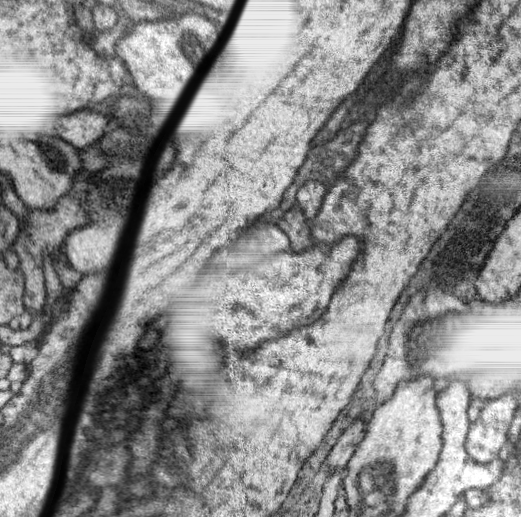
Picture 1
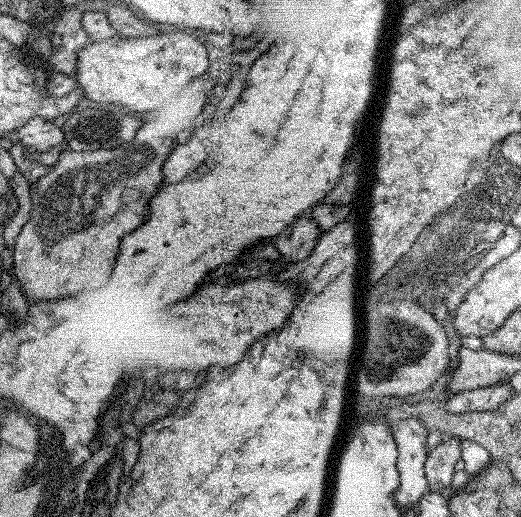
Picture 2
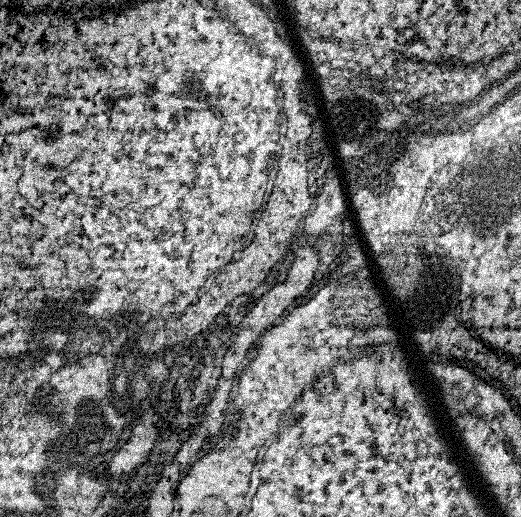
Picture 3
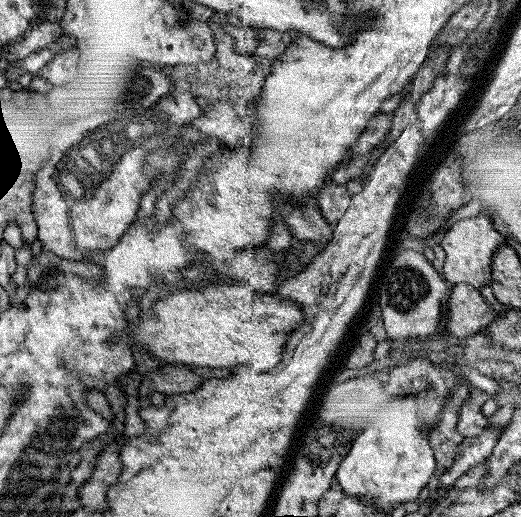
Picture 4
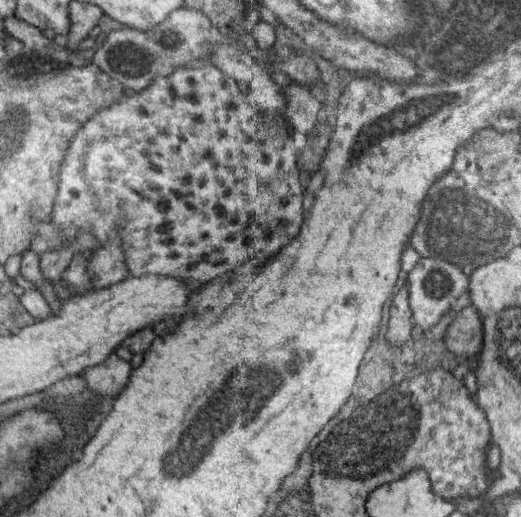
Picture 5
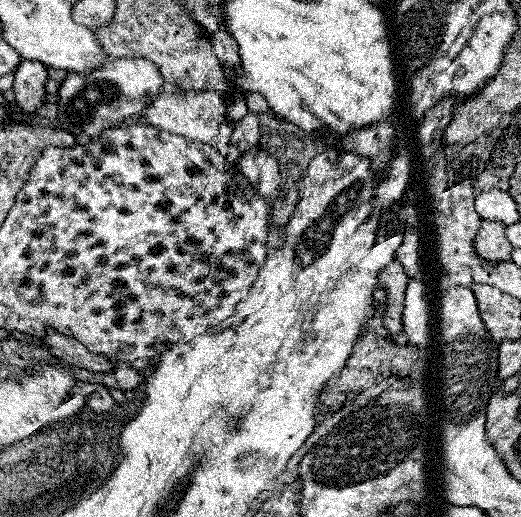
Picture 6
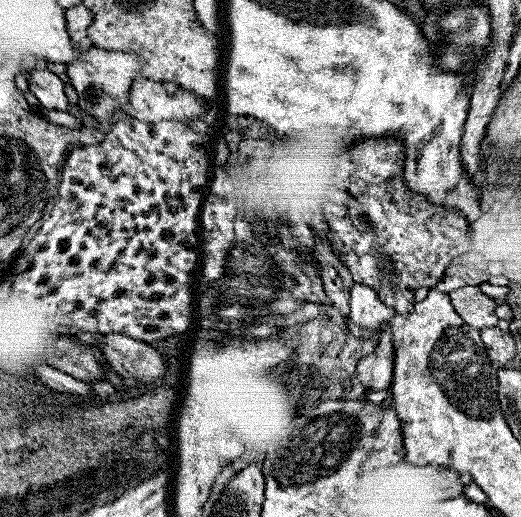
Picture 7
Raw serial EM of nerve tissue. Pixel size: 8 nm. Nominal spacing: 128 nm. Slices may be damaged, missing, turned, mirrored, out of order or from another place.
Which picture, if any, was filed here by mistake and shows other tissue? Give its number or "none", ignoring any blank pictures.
3

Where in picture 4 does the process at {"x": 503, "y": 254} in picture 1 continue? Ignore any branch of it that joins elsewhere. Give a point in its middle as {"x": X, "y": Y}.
{"x": 465, "y": 250}

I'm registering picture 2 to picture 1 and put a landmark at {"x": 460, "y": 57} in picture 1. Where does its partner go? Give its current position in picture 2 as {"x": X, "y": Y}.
{"x": 433, "y": 77}

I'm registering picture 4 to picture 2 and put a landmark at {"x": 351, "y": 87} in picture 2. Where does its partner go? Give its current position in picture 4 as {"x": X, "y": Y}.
{"x": 386, "y": 76}

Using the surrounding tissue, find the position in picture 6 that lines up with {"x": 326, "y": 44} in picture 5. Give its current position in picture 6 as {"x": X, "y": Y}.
{"x": 297, "y": 122}

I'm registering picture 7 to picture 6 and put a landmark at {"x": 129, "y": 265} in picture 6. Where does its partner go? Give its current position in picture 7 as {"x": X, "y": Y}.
{"x": 150, "y": 250}

